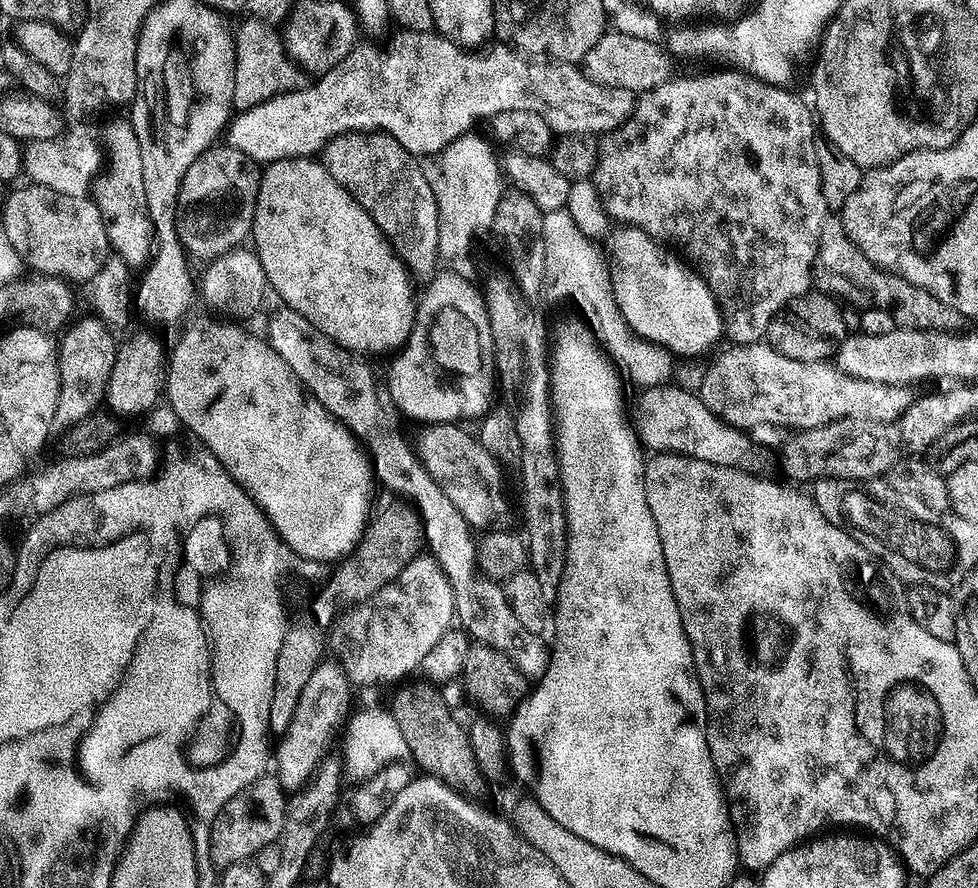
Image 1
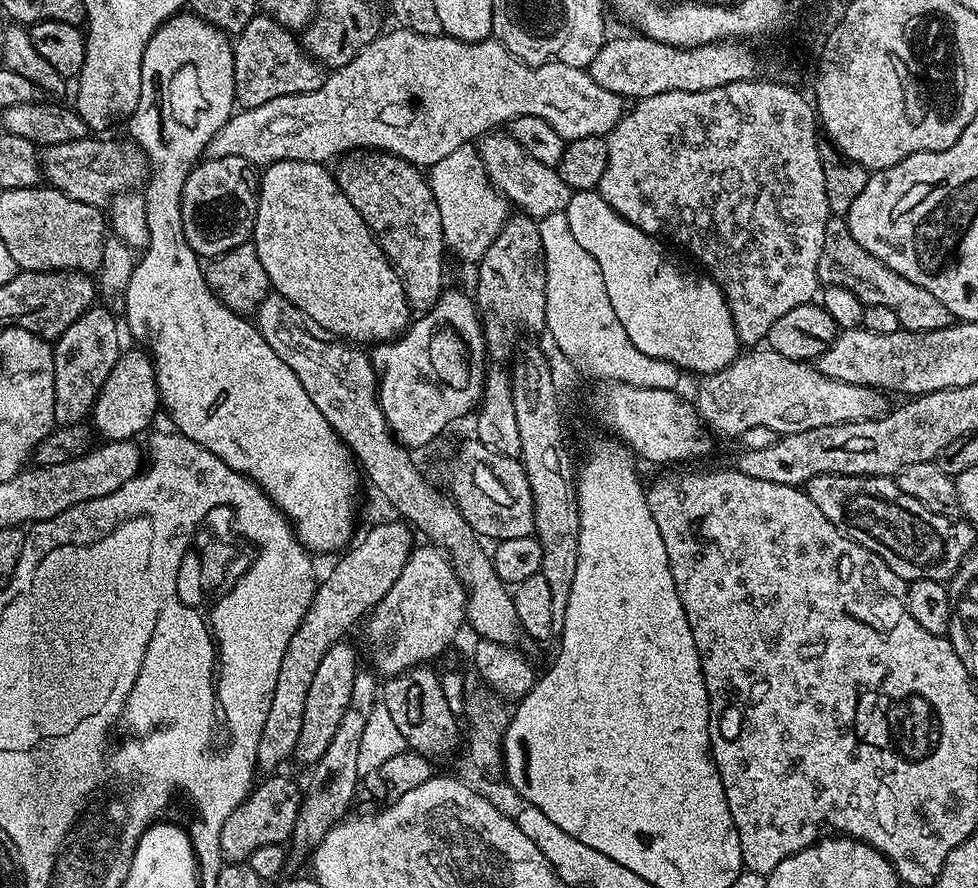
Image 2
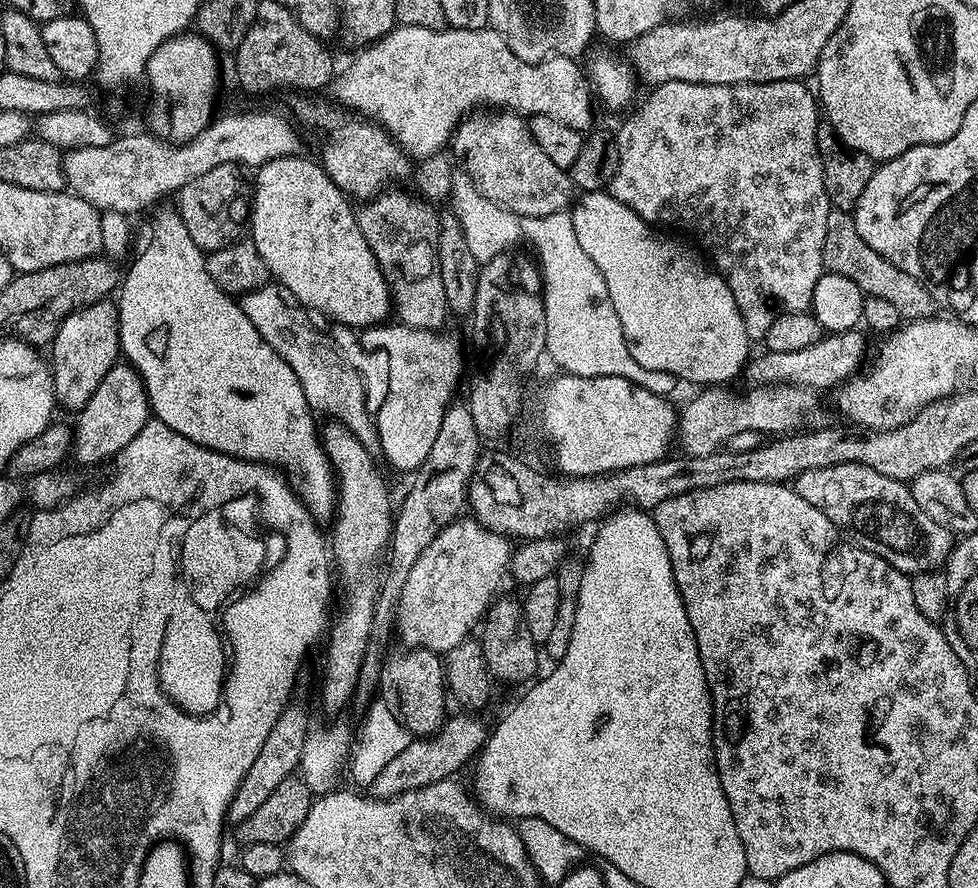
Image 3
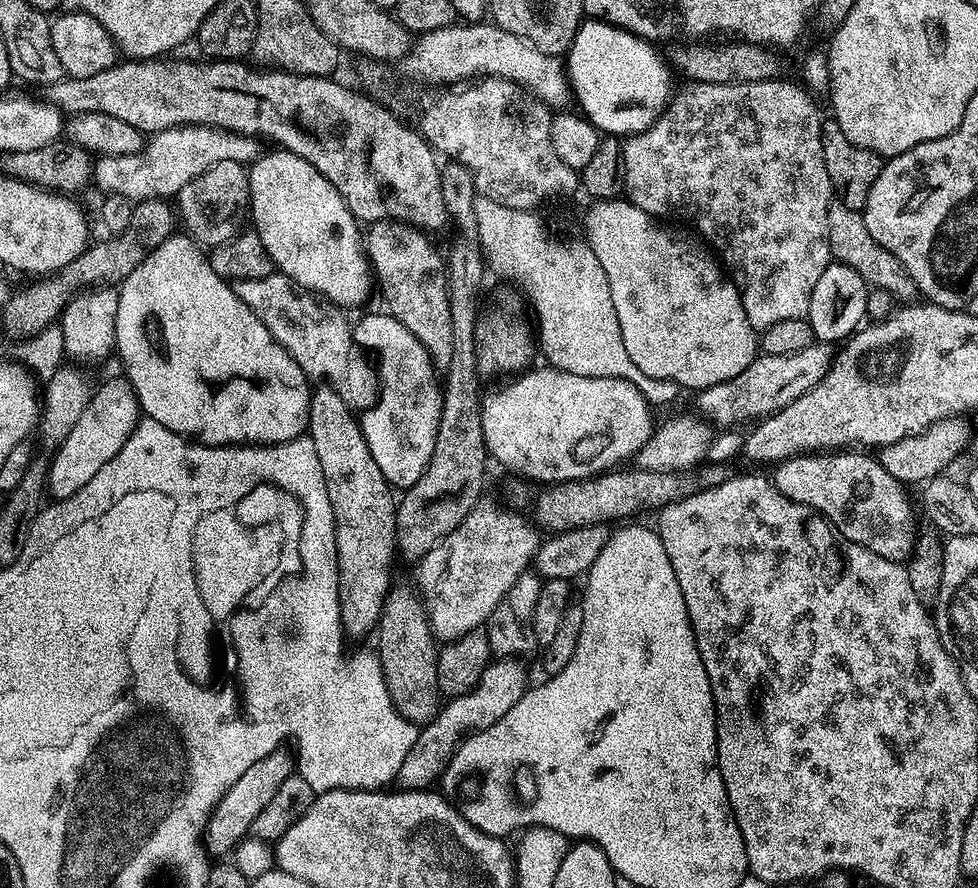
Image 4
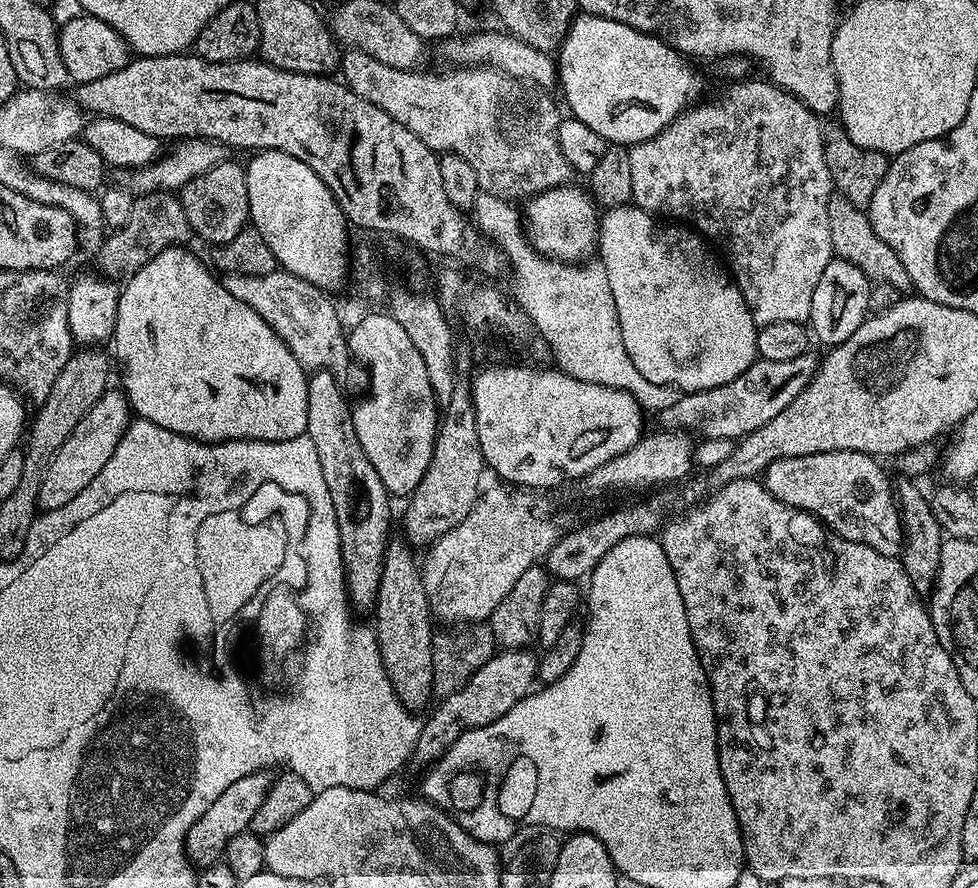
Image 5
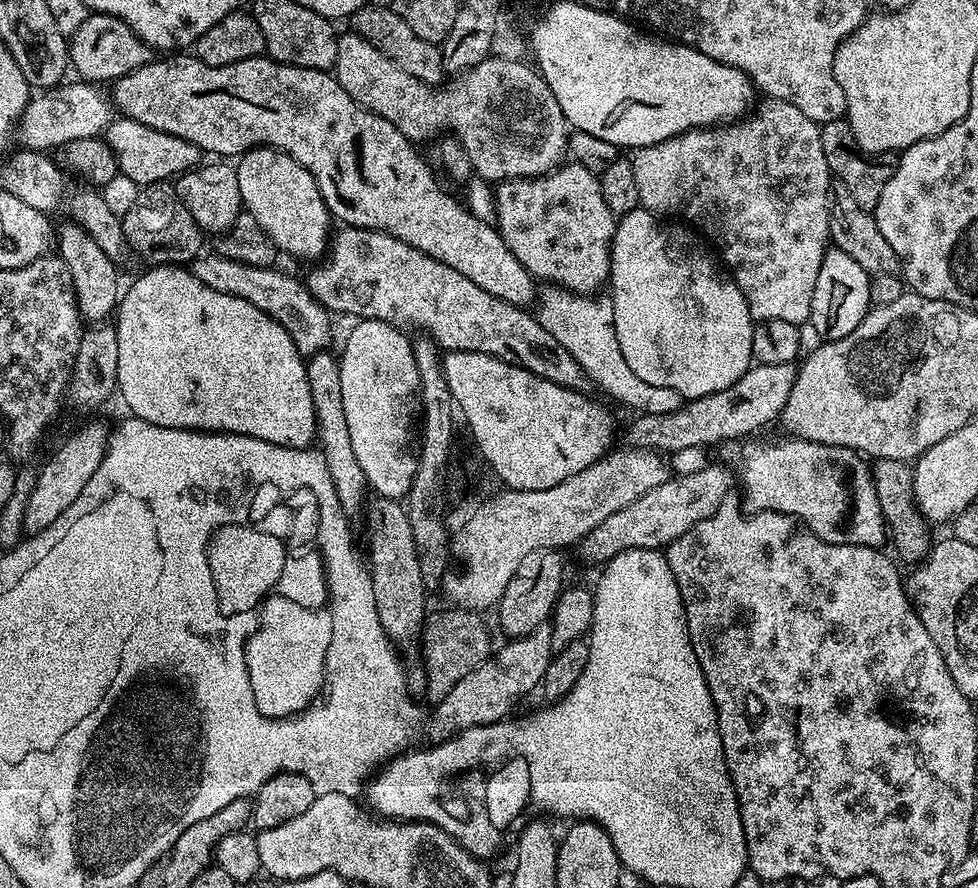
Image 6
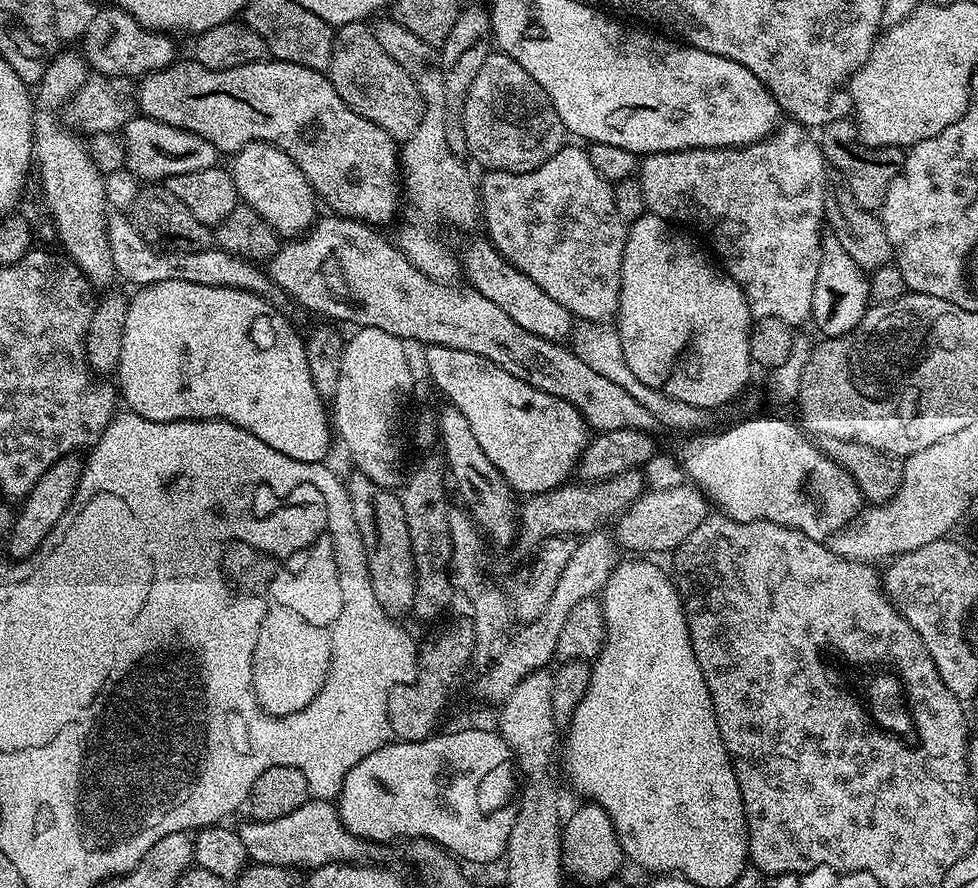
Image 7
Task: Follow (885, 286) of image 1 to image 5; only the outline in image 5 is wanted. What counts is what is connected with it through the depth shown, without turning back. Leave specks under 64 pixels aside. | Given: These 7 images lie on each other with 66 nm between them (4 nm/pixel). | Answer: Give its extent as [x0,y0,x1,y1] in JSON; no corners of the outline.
[828,194,913,294]

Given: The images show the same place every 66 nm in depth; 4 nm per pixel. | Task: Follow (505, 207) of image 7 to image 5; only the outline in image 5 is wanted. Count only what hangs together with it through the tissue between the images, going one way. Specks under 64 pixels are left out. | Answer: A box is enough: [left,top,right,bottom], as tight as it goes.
[522,187,600,262]

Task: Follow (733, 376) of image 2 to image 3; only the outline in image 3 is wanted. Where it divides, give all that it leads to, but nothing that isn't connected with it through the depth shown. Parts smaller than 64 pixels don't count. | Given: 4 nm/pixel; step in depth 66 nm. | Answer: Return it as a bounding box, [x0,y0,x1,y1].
[678,384,816,456]

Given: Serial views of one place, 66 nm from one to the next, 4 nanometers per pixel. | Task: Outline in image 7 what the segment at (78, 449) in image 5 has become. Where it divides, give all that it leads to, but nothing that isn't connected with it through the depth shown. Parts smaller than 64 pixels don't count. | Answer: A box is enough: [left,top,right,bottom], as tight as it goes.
[8,455,82,561]

